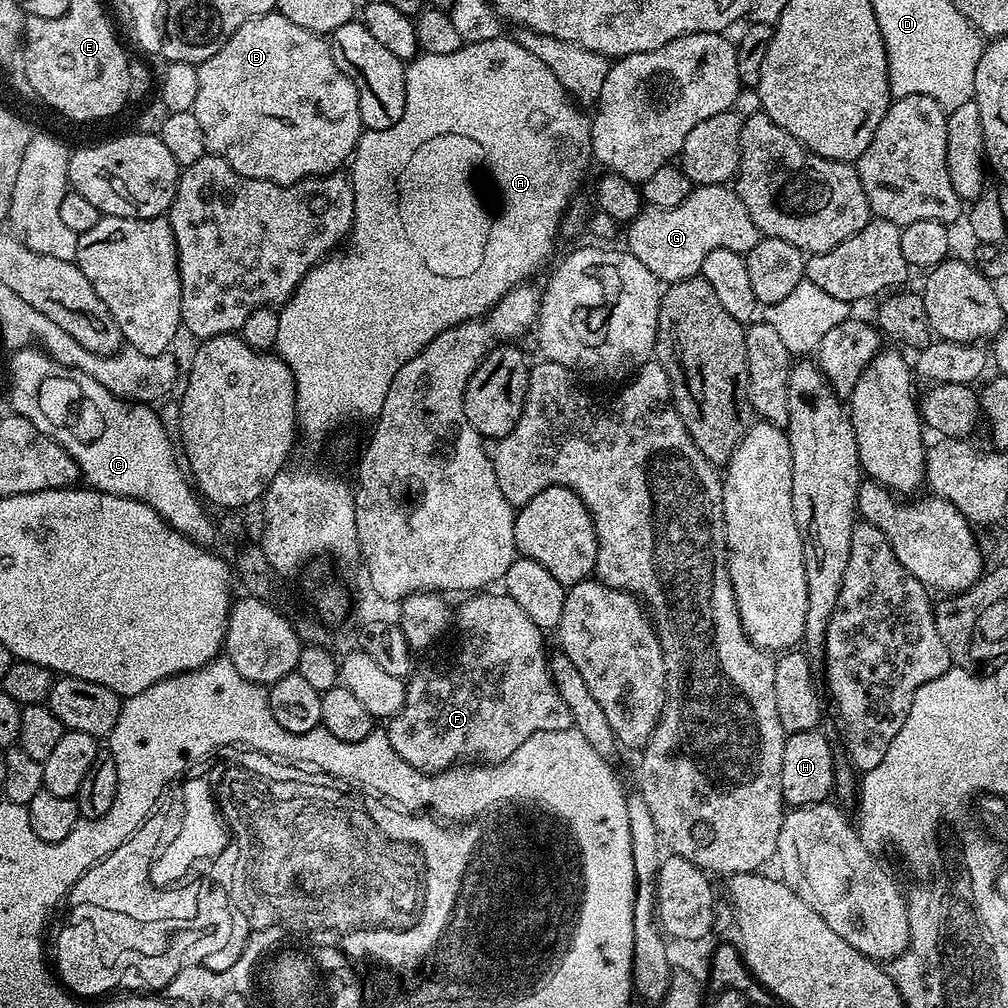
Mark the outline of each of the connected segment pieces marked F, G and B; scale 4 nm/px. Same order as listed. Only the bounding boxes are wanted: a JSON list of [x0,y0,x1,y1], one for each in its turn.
[[387,590,572,774],[626,184,762,282],[191,10,362,186]]

